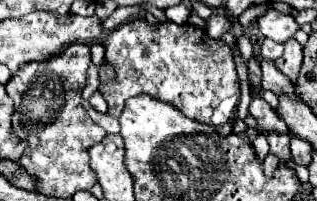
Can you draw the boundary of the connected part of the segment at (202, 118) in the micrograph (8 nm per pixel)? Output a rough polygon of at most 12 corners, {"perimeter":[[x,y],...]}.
{"perimeter":[[145,18],[105,38],[119,118],[149,94],[207,124],[239,96],[231,48],[191,24]]}

